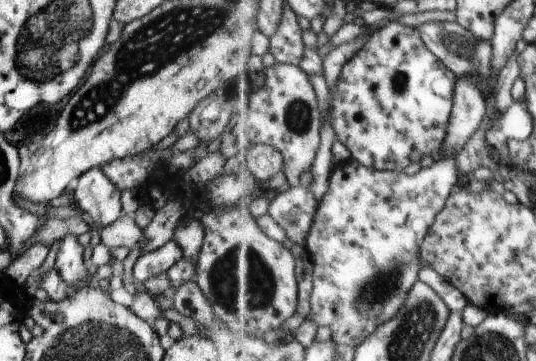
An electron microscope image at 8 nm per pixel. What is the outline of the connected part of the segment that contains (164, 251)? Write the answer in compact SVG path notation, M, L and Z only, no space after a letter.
M173 239L152 252L139 256L132 266L132 276L138 283L147 278L166 272L175 262L182 258L182 250Z

